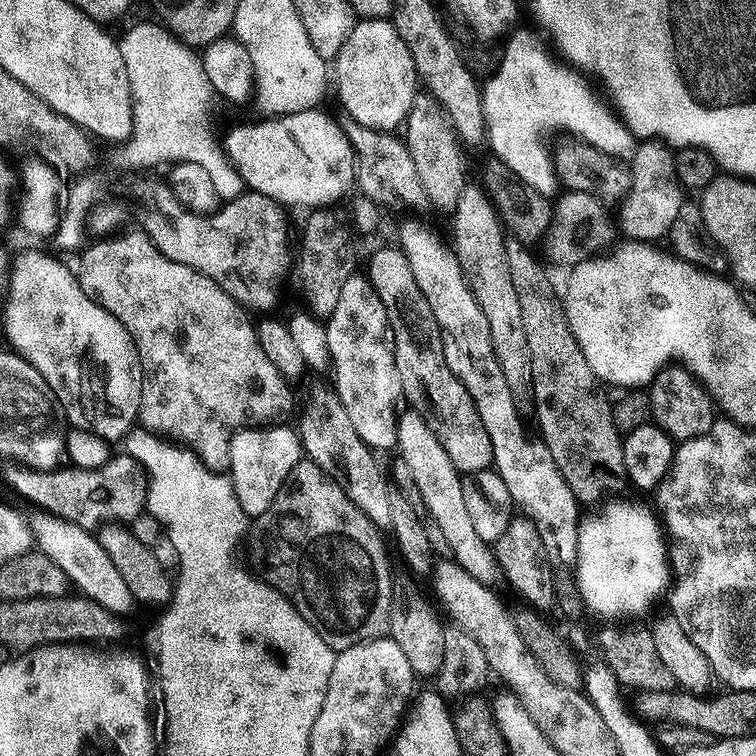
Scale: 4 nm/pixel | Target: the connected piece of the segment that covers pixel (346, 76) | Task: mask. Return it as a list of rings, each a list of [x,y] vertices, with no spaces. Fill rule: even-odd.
[[[391,19],[360,20],[350,30],[350,38],[342,46],[334,61],[334,92],[340,95],[340,104],[345,108],[347,119],[358,122],[367,128],[379,132],[392,132],[403,125],[408,118],[414,98],[418,94],[418,77],[414,58],[410,58],[410,50],[406,50],[406,42],[398,34]]]

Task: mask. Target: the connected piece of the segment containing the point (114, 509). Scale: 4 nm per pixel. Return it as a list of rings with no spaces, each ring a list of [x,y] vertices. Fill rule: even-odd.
[[[113,455],[100,468],[61,466],[50,472],[37,472],[23,466],[8,466],[4,476],[14,491],[36,504],[32,506],[92,530],[101,522],[131,522],[145,511],[148,473],[133,456],[119,455]]]

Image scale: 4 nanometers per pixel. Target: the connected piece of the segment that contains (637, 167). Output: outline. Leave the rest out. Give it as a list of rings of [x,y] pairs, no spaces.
[[[644,142],[637,147],[636,155],[632,157],[630,161],[630,167],[632,169],[632,185],[628,191],[628,195],[624,197],[623,200],[619,201],[618,208],[620,208],[620,224],[618,220],[618,228],[625,232],[625,237],[628,240],[642,240],[645,242],[656,242],[659,241],[659,236],[661,238],[667,237],[670,226],[674,226],[674,218],[678,218],[678,210],[682,210],[682,206],[686,203],[686,193],[683,188],[681,188],[678,182],[678,173],[674,171],[674,152],[669,145],[663,142]]]

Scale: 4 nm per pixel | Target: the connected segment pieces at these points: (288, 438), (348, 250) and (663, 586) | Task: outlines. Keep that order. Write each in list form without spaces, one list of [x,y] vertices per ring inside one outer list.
[[[261,426],[258,428],[241,428],[232,435],[230,462],[228,472],[232,489],[242,506],[245,516],[261,516],[274,502],[278,490],[286,482],[290,470],[302,458],[302,445],[297,429],[280,428],[284,426]]]
[[[312,210],[307,215],[308,221],[304,224],[300,248],[298,244],[300,288],[308,303],[307,311],[316,318],[327,318],[332,315],[334,306],[338,306],[342,286],[346,286],[348,279],[357,271],[356,248],[352,245],[353,233],[349,225],[345,221],[344,225],[332,210]]]
[[[618,498],[609,499],[607,501],[607,503],[609,504],[606,505],[605,508],[601,510],[601,512],[596,512],[593,514],[593,516],[586,517],[585,520],[583,517],[583,519],[579,521],[579,524],[576,530],[576,551],[574,555],[574,565],[576,564],[576,588],[578,591],[580,591],[581,602],[584,603],[585,606],[588,607],[589,610],[592,611],[594,615],[601,616],[601,618],[604,619],[604,622],[618,622],[614,620],[624,620],[627,618],[627,616],[640,616],[643,614],[643,612],[650,611],[652,608],[652,603],[654,603],[655,600],[658,599],[659,596],[662,595],[664,591],[665,591],[664,592],[664,595],[665,595],[665,593],[667,593],[670,588],[670,583],[668,584],[668,548],[666,545],[664,545],[664,536],[666,537],[666,532],[665,532],[665,529],[662,527],[661,521],[658,519],[657,513],[655,511],[653,511],[654,513],[652,513],[651,510],[648,509],[646,505],[639,504],[639,502],[636,500],[614,500],[614,499],[618,499]]]

